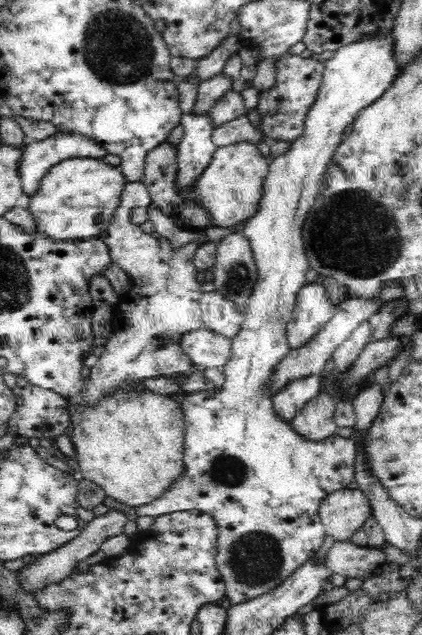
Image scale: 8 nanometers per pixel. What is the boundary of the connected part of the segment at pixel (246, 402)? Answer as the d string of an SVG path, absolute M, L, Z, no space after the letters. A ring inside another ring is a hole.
M392 32L342 44L330 59L324 61L322 85L304 121L304 131L298 139L290 142L286 153L271 160L258 211L245 221L241 230L250 242L258 277L243 313L245 319L240 332L231 340L232 358L223 371L223 387L213 393L190 393L178 397L185 421L184 471L162 497L135 509L140 517L189 510L210 514L218 524L214 558L225 584L225 597L231 605L253 600L276 589L302 563L326 547L329 538L319 516L320 502L329 493L347 488L355 477L357 444L352 437L344 439L334 434L323 441L307 441L301 437L294 426L282 420L274 410L269 380L280 361L291 351L287 326L296 307L298 290L307 284L306 273L311 269L302 228L321 188L322 176L344 137L342 132L346 125L377 101L393 84L397 73Z

